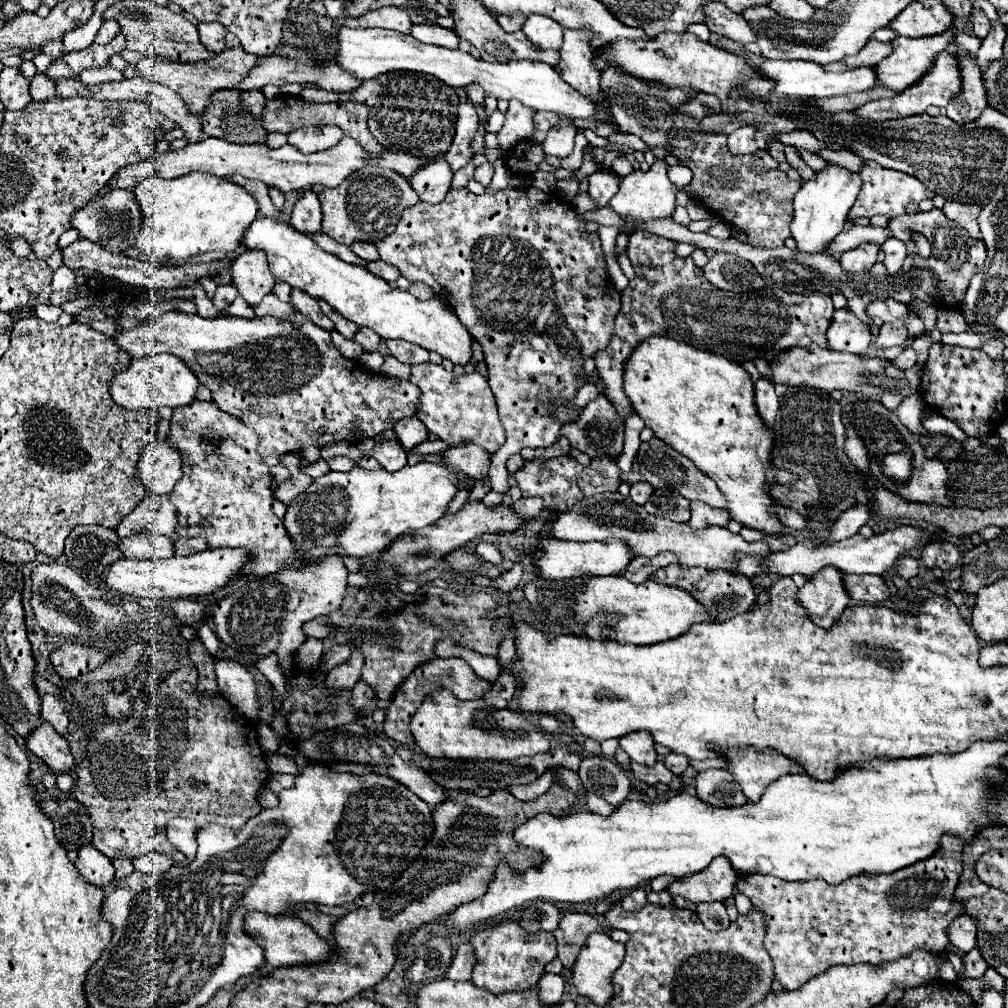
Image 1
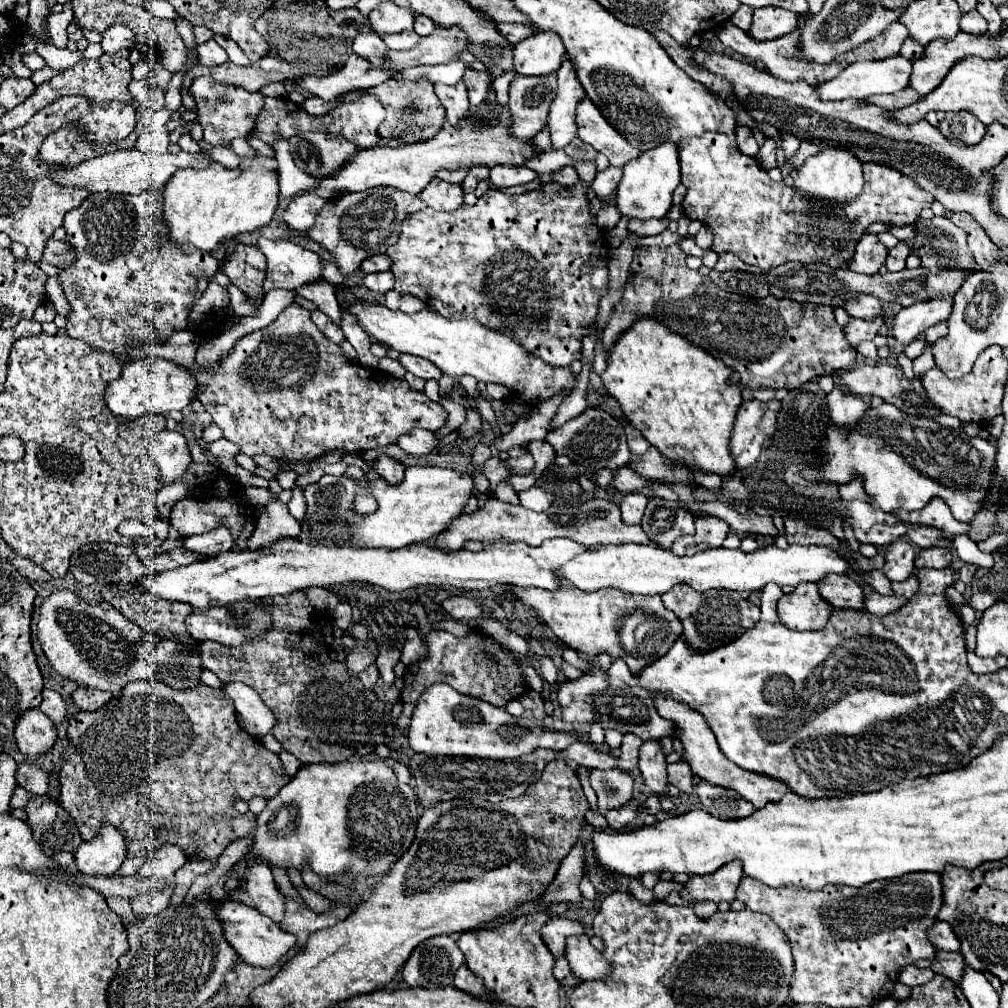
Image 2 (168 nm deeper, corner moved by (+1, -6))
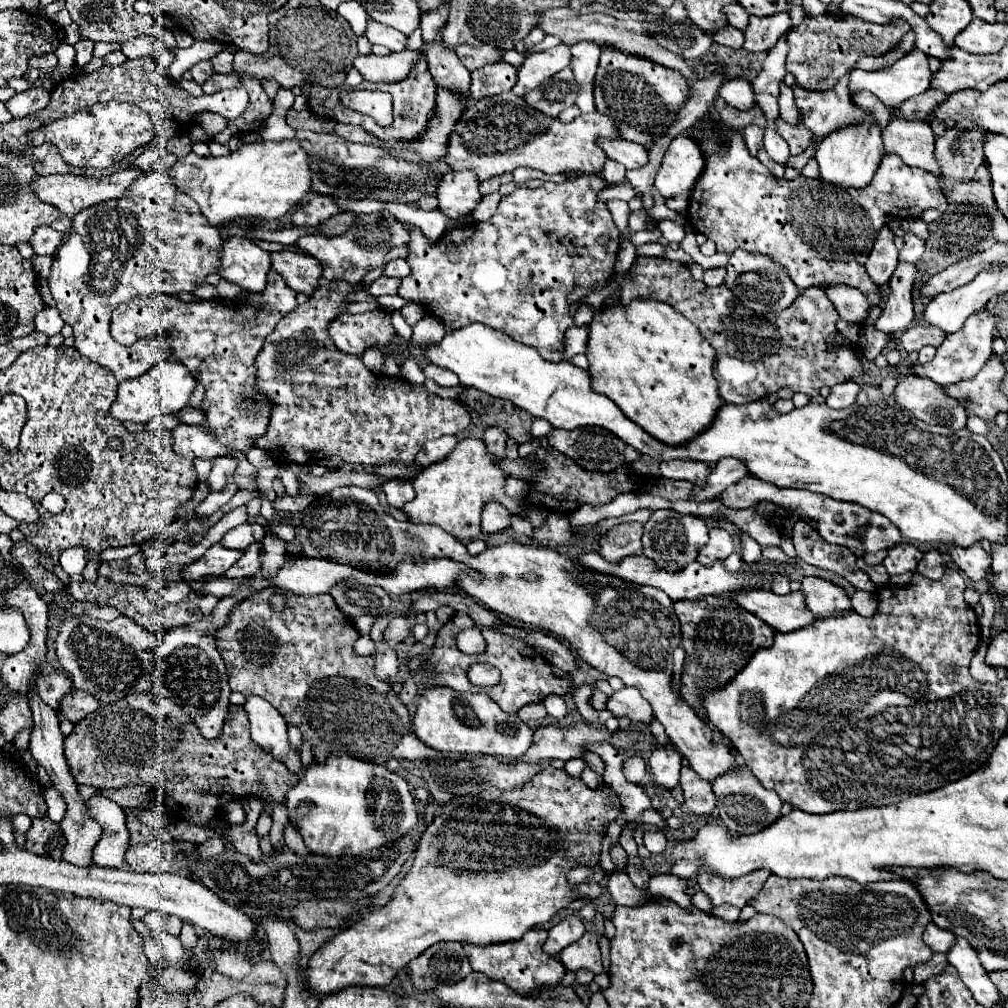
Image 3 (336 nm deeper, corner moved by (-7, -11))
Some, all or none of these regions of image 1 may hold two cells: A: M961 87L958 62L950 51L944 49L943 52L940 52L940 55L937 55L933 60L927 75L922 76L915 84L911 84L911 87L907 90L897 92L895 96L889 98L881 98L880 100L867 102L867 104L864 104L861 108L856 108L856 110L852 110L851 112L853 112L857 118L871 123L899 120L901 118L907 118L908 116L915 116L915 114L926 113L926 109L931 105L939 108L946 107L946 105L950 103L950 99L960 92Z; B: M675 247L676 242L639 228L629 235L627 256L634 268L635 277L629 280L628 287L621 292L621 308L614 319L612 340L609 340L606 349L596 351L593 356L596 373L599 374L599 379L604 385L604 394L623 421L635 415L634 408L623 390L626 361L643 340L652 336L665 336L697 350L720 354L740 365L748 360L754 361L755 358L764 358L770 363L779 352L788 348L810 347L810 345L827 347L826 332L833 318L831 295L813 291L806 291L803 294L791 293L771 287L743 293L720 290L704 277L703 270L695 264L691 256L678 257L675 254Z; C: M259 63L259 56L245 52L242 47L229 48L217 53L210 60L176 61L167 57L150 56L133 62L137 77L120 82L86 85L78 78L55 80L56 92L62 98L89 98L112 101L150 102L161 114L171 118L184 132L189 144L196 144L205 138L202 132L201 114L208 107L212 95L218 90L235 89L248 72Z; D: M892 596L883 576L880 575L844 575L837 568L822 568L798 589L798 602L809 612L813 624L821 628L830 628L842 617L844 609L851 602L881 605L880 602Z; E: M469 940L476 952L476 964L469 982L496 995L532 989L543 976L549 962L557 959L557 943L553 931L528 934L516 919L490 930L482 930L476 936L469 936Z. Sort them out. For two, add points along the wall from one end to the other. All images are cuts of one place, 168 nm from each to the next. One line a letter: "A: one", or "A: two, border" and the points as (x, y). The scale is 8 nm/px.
A: one
B: one
C: two, border (138, 76), (171, 88), (191, 111), (200, 115)
D: two, border (845, 575), (843, 577), (843, 586), (852, 601)
E: one

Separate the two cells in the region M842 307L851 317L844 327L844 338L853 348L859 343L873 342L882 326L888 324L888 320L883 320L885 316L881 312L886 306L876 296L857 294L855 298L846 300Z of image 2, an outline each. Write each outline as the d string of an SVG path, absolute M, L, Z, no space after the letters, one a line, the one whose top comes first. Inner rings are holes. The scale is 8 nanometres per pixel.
M857 294L855 298L846 300L842 307L852 319L871 320L883 316L881 310L886 309L883 301L869 294Z
M885 316L871 320L851 318L844 327L844 338L847 338L853 348L856 348L859 343L873 342L882 326L888 324L888 320L883 320L884 318Z

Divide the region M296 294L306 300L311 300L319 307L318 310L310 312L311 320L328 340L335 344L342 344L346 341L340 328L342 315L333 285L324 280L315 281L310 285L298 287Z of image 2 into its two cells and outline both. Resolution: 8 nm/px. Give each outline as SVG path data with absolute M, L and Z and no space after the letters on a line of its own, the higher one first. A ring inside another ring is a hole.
M324 280L315 281L310 285L304 285L296 289L296 294L311 300L316 306L318 306L321 312L327 314L328 318L331 318L332 322L336 325L341 325L342 315L340 312L340 305L336 294L334 292L334 286Z
M316 309L314 312L310 312L310 315L312 322L315 323L315 326L323 332L328 340L335 344L342 344L342 342L346 341L340 325L334 324L327 314Z

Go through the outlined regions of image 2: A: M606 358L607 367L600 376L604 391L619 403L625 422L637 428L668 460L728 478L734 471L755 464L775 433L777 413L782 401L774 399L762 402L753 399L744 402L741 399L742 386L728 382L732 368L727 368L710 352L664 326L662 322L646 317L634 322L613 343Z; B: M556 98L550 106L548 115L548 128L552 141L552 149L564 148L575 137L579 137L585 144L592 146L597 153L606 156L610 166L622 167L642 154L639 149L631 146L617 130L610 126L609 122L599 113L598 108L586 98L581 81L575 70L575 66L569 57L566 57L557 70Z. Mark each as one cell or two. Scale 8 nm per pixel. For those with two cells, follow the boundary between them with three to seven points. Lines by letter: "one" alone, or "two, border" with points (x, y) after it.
A: two, border (743, 401), (736, 409), (728, 441), (728, 449), (733, 459), (735, 470)
B: two, border (585, 96), (577, 105), (575, 111), (577, 136)

